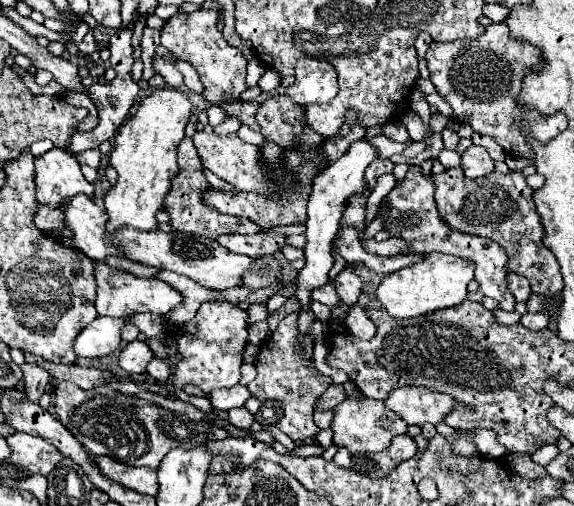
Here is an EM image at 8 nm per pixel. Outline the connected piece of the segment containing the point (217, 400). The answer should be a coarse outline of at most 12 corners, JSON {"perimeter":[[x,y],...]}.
{"perimeter":[[239,383],[209,395],[215,409],[243,407],[249,399],[247,387]]}

